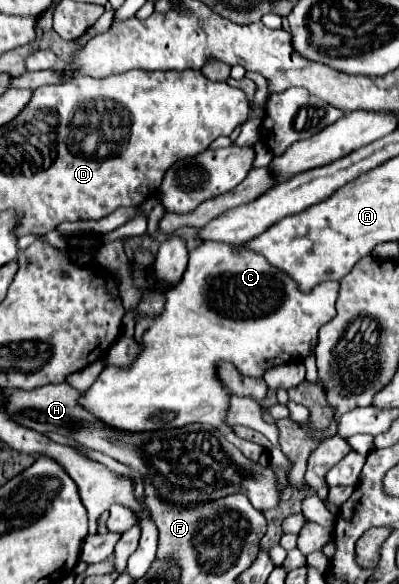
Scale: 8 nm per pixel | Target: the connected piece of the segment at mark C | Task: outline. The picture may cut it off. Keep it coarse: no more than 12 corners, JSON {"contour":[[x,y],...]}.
{"contour":[[243,244],[189,252],[129,370],[83,406],[119,430],[227,424],[229,362],[303,362],[339,284]]}

